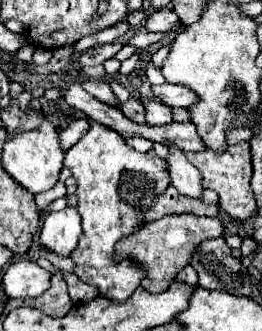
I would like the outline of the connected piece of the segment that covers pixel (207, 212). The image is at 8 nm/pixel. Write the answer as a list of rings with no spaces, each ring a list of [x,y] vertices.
[[[169,186],[153,204],[151,210],[147,210],[149,220],[157,220],[167,214],[195,214],[195,216],[219,216],[219,202],[217,204],[205,204],[197,198],[185,198],[179,194],[173,186]]]

